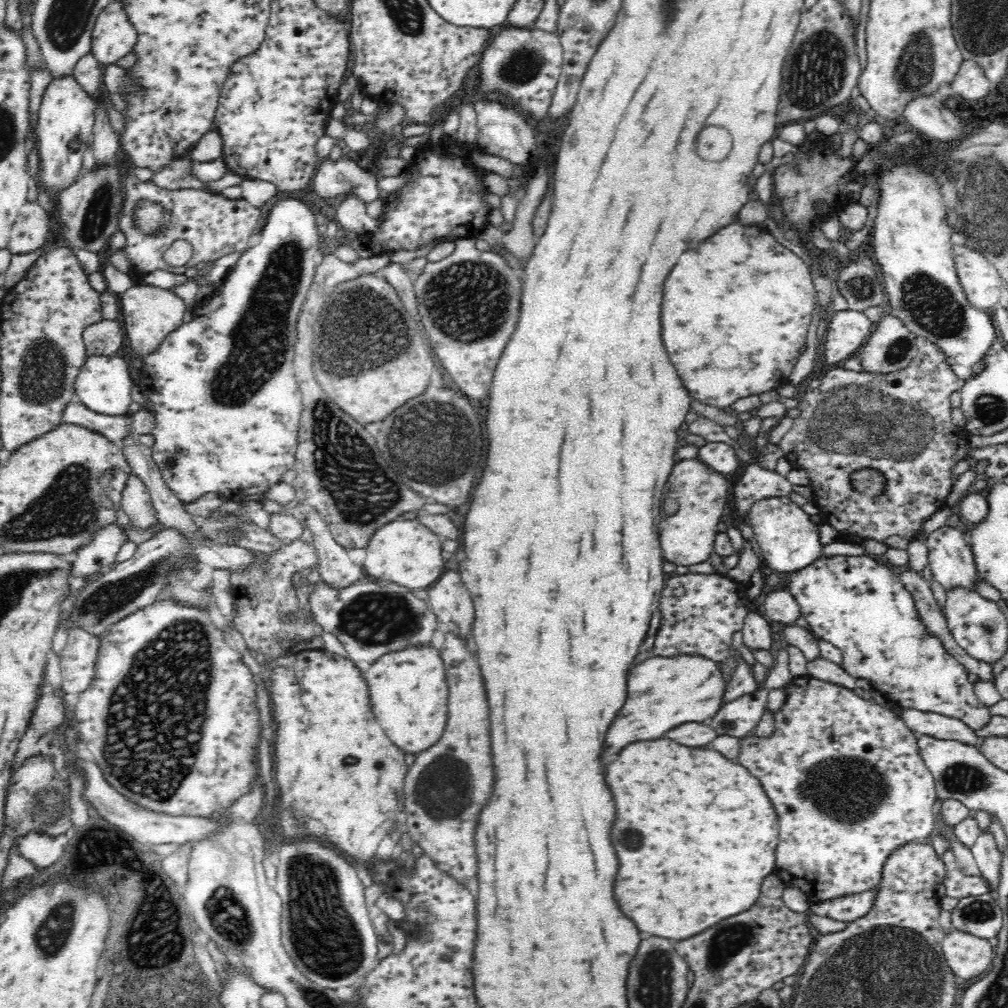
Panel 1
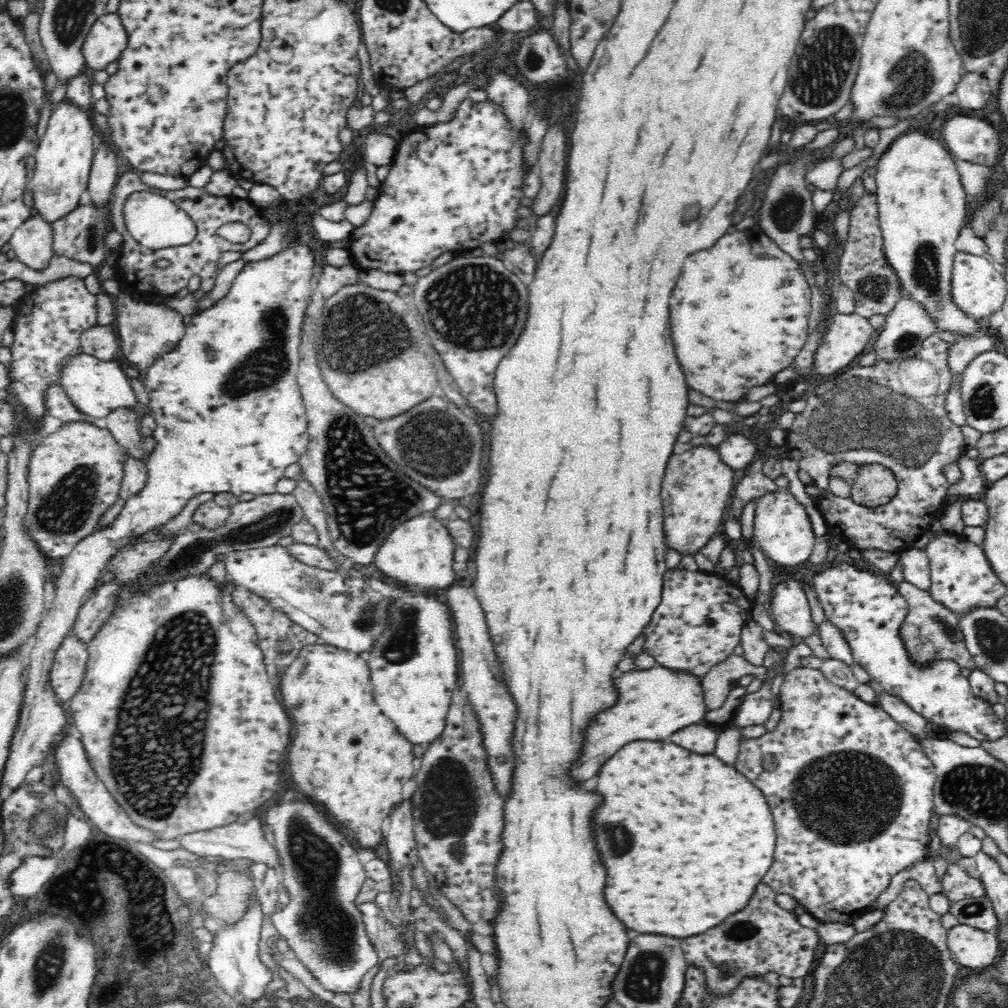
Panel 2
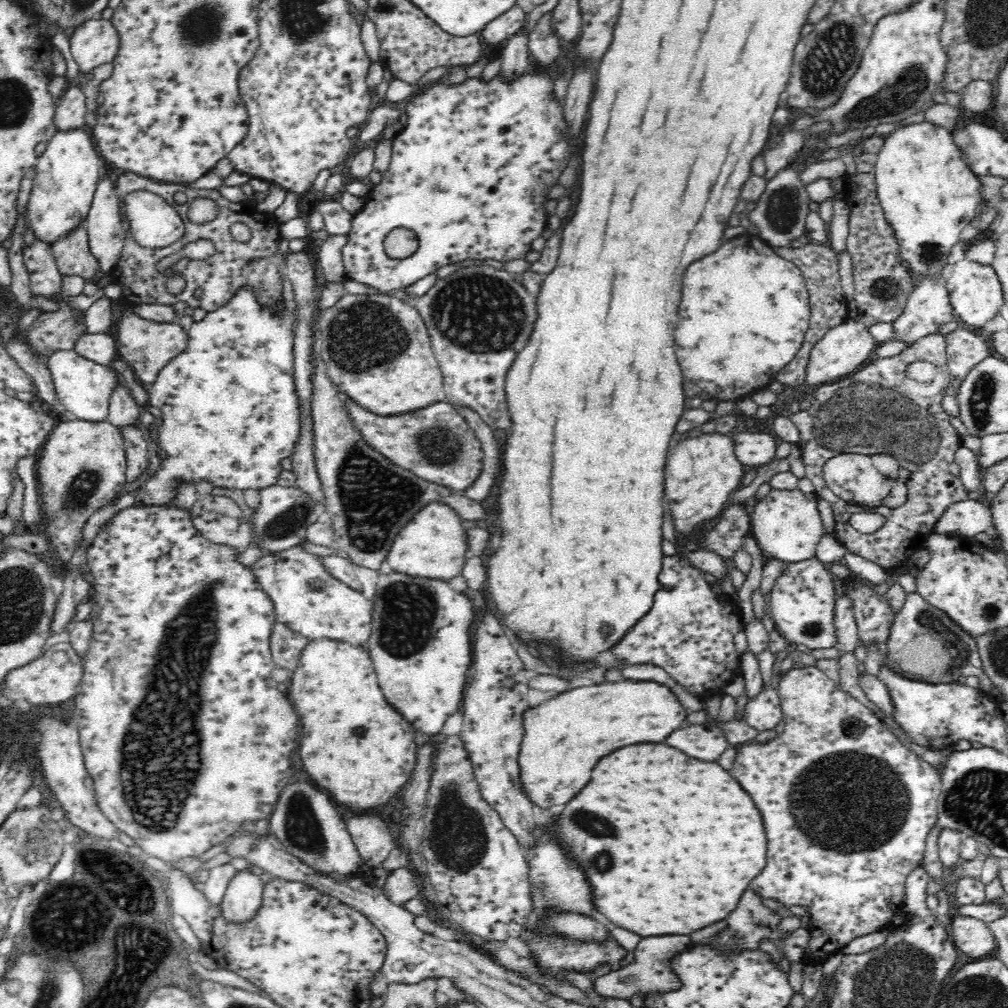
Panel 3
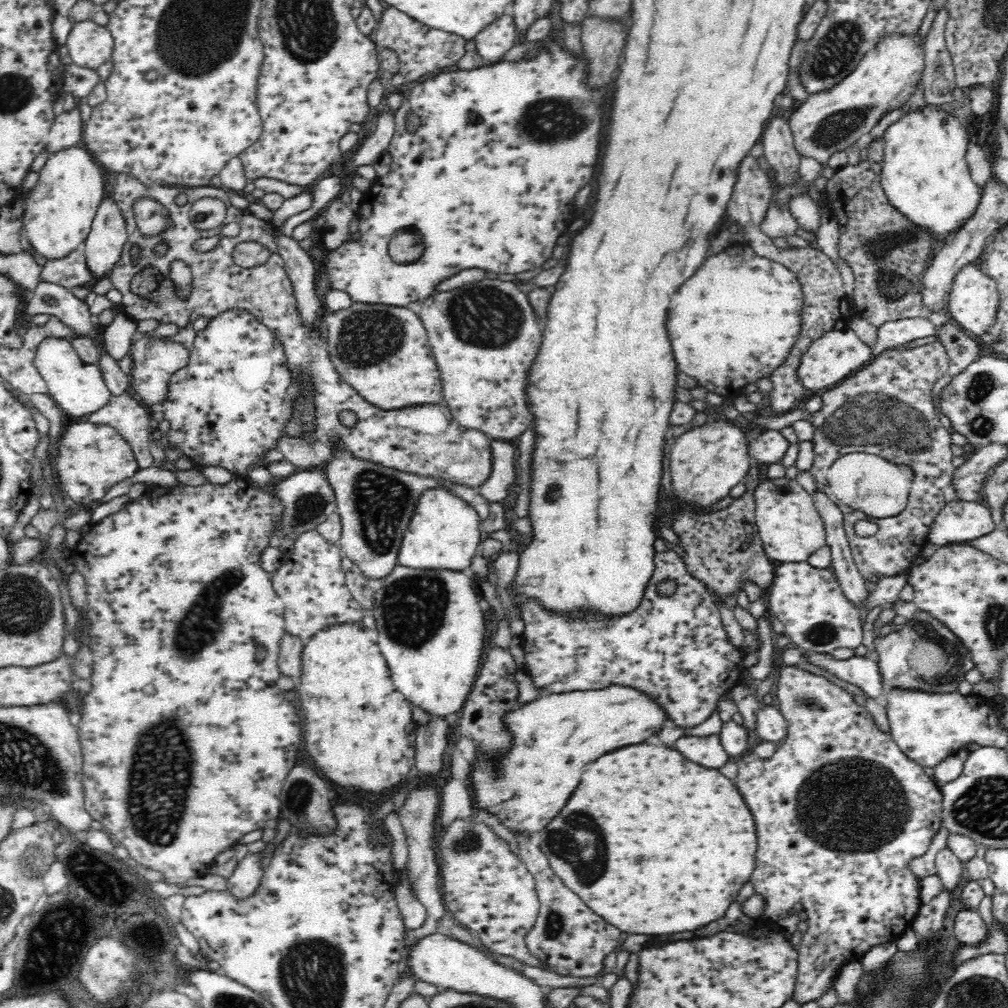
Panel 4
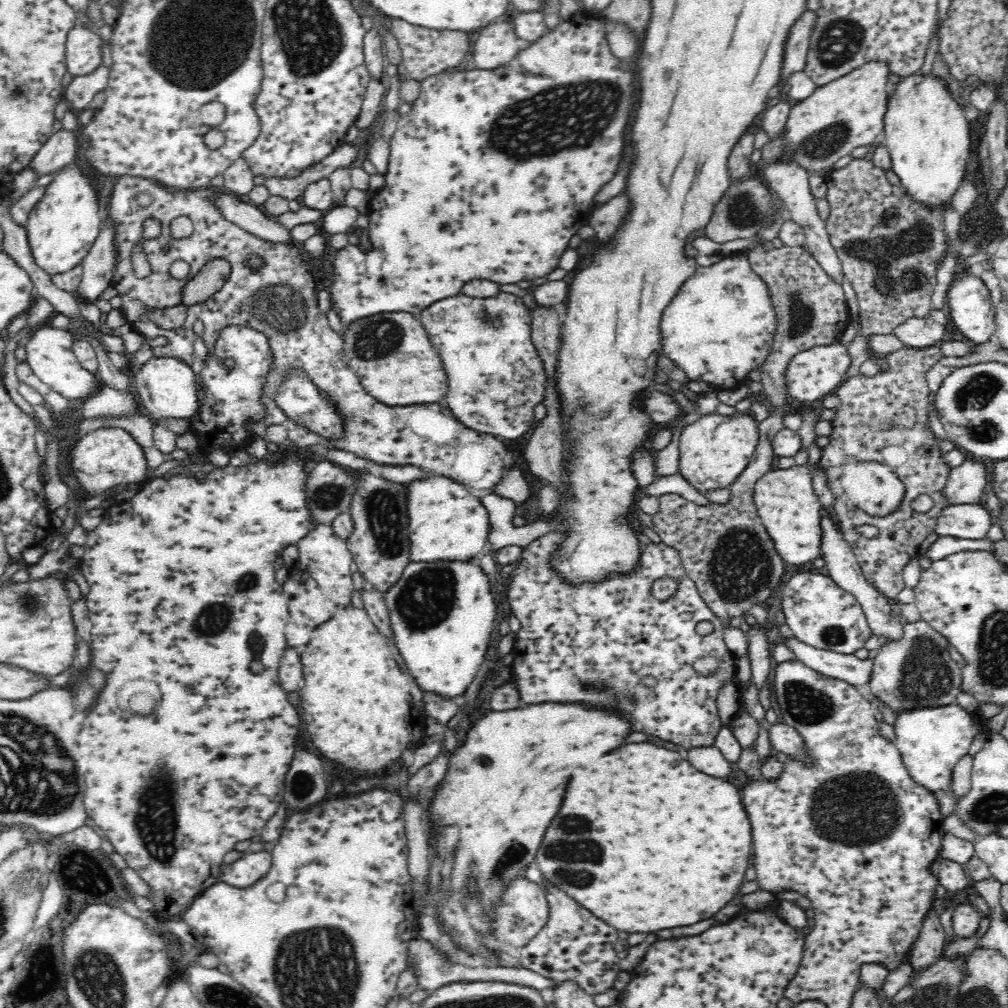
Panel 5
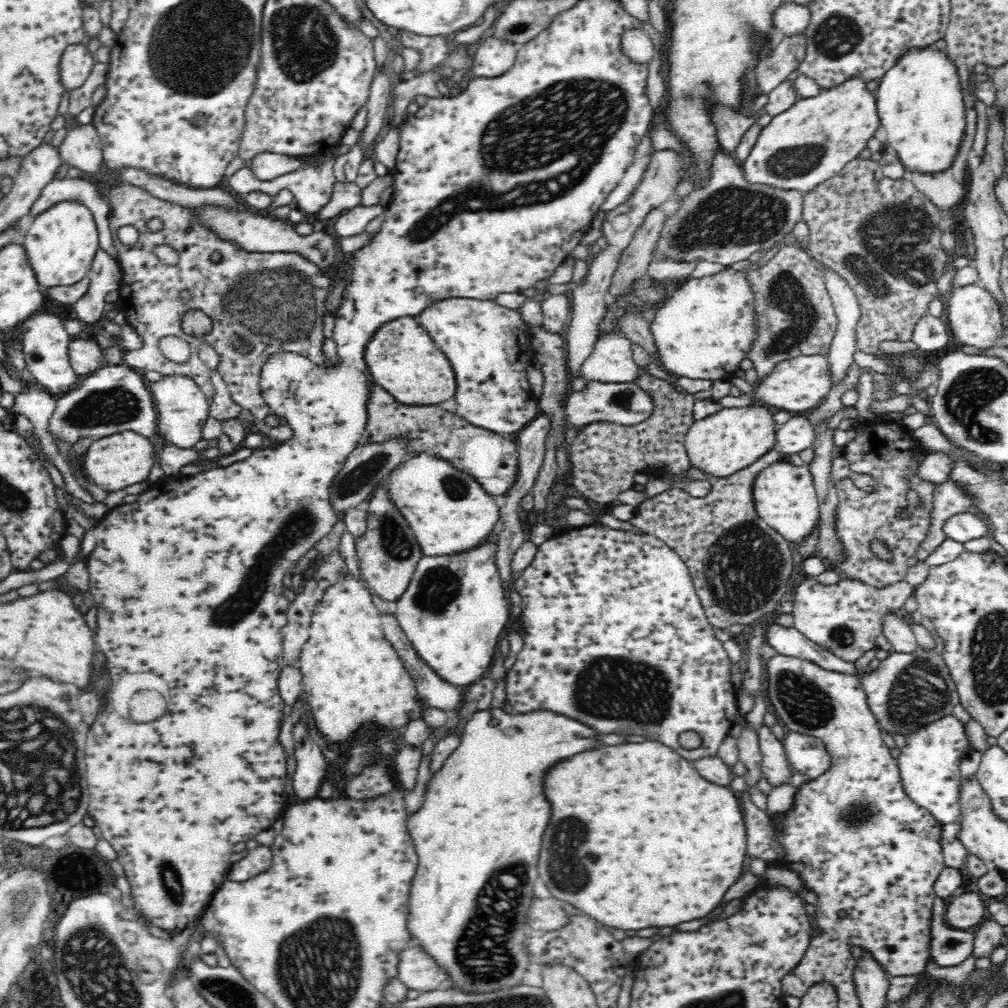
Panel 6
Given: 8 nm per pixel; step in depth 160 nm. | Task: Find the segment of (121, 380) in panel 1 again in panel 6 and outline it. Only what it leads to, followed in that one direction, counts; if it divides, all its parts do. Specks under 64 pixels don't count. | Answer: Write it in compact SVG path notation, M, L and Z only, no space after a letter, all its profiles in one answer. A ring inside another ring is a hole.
M42 310L19 324L17 330L27 369L38 384L42 384L57 397L64 392L73 391L82 382L84 376L74 371L69 359L69 344L74 336L65 329L65 324L58 316Z

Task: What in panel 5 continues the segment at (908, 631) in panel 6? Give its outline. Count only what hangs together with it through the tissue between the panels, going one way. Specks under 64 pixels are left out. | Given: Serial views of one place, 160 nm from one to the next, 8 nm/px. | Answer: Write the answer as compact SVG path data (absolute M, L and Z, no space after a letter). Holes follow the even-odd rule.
M821 511L822 518L822 529L823 529L823 542L822 542L822 558L825 561L824 567L828 571L828 576L834 580L835 584L838 584L845 592L856 598L856 601L861 604L867 623L871 628L873 634L880 637L882 640L898 640L902 634L903 626L898 621L893 620L893 613L890 608L890 600L884 595L881 595L879 591L874 588L872 584L867 582L867 579L863 575L863 572L858 565L858 562L854 559L854 555L850 551L850 546L844 541L843 533L840 533L834 525L834 521L828 517L828 515Z

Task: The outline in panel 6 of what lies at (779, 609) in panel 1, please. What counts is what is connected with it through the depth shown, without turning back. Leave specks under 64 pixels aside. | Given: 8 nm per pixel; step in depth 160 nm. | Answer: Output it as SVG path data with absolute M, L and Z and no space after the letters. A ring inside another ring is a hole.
M811 576L794 592L791 612L793 627L835 656L855 662L867 651L876 648L876 638L881 634L881 616L888 611L902 614L906 598L913 593L914 588L905 581L876 589L862 581L845 577L833 586L824 586Z

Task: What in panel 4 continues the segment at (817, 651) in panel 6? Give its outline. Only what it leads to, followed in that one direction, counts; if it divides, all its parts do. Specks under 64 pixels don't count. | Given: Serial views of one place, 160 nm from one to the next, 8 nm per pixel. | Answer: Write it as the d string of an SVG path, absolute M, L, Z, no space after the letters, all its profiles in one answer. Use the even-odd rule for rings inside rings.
M804 653L806 662L830 672L860 690L864 690L870 698L878 698L884 692L882 673L876 660L863 657L853 657L848 660L837 660L828 655L816 655Z

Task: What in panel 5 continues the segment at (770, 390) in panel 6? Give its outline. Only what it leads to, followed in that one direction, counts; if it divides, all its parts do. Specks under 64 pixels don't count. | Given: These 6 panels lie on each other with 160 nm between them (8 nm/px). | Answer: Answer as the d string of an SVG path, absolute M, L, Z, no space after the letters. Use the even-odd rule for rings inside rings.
M839 339L830 344L814 345L812 348L799 352L786 370L786 385L792 398L799 402L812 403L826 395L832 394L835 388L845 380L846 372L852 364L849 348Z

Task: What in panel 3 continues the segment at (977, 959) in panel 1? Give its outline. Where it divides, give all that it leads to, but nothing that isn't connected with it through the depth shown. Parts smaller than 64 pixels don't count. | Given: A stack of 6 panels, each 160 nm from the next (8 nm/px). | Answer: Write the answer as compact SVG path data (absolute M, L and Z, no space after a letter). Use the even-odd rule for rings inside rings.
M954 914L952 921L953 943L967 960L986 959L995 955L997 944L988 923Z

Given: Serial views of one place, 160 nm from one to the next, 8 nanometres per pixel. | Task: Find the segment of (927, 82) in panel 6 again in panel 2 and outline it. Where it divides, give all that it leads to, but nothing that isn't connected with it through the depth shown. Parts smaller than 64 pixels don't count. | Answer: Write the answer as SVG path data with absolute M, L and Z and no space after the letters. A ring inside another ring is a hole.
M922 132L898 136L879 158L875 174L879 227L883 238L883 251L899 282L899 299L913 300L923 308L935 326L935 334L950 332L960 339L974 339L991 333L984 321L964 312L952 296L952 272L957 253L958 231L968 224L965 193L960 185L960 175L954 166L952 154L940 140Z

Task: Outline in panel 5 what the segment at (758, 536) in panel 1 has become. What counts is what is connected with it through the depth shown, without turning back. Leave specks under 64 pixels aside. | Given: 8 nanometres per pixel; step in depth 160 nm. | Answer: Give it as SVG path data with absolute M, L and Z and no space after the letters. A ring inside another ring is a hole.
M820 461L814 466L795 464L789 469L774 468L757 480L753 501L762 525L766 528L775 552L788 564L806 564L822 555L822 505L814 492L813 476L820 470Z

